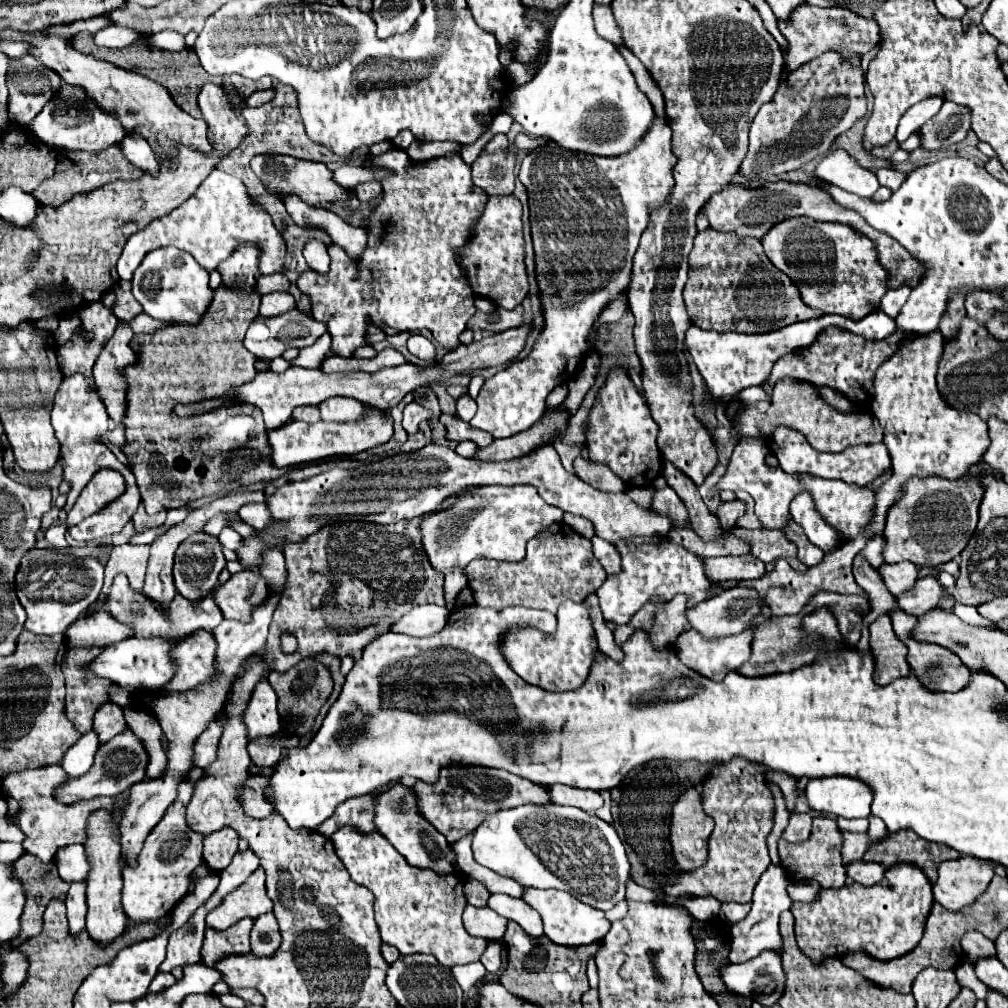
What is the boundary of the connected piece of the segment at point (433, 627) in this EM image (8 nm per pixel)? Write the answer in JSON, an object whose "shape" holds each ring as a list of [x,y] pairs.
{"shape":[[[415,606],[411,612],[407,612],[403,618],[399,618],[395,624],[391,624],[389,632],[405,634],[405,636],[433,636],[447,624],[449,610],[443,606]]]}

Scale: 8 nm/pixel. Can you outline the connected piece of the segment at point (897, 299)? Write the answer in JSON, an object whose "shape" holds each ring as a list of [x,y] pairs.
{"shape":[[[903,286],[903,288],[897,288],[897,290],[889,290],[887,296],[883,296],[881,310],[895,320],[895,316],[899,316],[899,312],[901,312],[901,306],[905,304],[909,292],[911,292],[909,286]]]}

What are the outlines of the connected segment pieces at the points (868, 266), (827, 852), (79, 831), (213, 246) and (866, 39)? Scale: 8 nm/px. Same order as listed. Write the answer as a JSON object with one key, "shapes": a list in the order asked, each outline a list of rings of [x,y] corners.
{"shapes":[[[[805,216],[787,218],[769,230],[761,244],[771,264],[797,284],[803,302],[825,314],[861,320],[871,310],[879,308],[881,296],[887,292],[887,270],[877,262],[873,242],[851,226],[813,222]]],[[[815,818],[811,836],[805,842],[791,844],[781,838],[779,840],[779,856],[781,856],[781,866],[785,868],[785,872],[789,874],[789,878],[793,882],[815,880],[815,882],[819,882],[821,888],[845,886],[847,874],[845,874],[845,866],[841,860],[841,832],[833,820]]],[[[53,764],[47,768],[35,768],[27,772],[17,772],[3,778],[1,798],[5,798],[9,806],[9,820],[17,824],[25,834],[27,840],[23,848],[35,854],[41,862],[51,862],[55,852],[67,844],[85,844],[87,840],[87,818],[95,810],[115,810],[113,798],[93,798],[81,800],[77,804],[65,806],[53,798],[53,790],[65,782],[65,772],[61,766]]],[[[213,170],[187,202],[171,210],[169,214],[153,220],[149,226],[145,226],[143,230],[135,232],[129,238],[117,262],[117,272],[121,280],[131,280],[143,256],[159,246],[175,246],[187,250],[207,272],[211,272],[217,268],[221,260],[231,256],[235,246],[241,242],[255,242],[261,248],[259,256],[261,274],[281,272],[285,260],[285,244],[281,232],[275,230],[271,216],[251,200],[241,180],[221,170]]],[[[801,4],[791,14],[791,20],[777,20],[777,24],[789,44],[787,52],[785,52],[785,70],[787,72],[801,68],[803,64],[807,64],[813,58],[819,58],[827,50],[843,52],[843,56],[857,54],[861,58],[873,46],[877,46],[881,40],[879,24],[875,24],[875,20],[865,20],[847,8],[817,8],[817,6]]]]}

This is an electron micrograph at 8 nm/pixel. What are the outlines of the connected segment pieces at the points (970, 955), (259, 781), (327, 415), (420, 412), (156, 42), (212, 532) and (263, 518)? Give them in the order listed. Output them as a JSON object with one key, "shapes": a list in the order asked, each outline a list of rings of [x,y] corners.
{"shapes":[[[[975,930],[967,932],[967,934],[961,938],[961,946],[963,946],[965,960],[971,962],[971,964],[973,964],[975,960],[981,960],[981,958],[987,958],[987,956],[993,956],[993,954],[995,954],[995,948],[991,946],[991,942],[989,942],[983,934],[979,934],[979,932],[975,932]]],[[[251,776],[245,780],[245,786],[239,788],[239,802],[243,802],[245,814],[253,818],[265,818],[275,812],[273,804],[263,796],[263,786],[267,784],[267,776]]],[[[329,398],[323,404],[319,404],[321,410],[321,418],[323,420],[337,420],[337,422],[353,422],[359,420],[365,410],[369,410],[371,406],[361,404],[359,400],[353,398]]],[[[413,401],[407,404],[403,411],[402,425],[409,435],[418,431],[418,425],[422,421],[429,420],[432,413],[421,404]]],[[[171,30],[149,36],[149,44],[155,46],[155,48],[161,48],[161,50],[169,50],[169,52],[177,52],[177,50],[187,48],[185,36],[179,34],[179,32],[171,32]]],[[[219,514],[219,516],[213,516],[205,526],[203,526],[203,532],[207,532],[209,536],[219,536],[219,532],[227,526],[225,522],[225,514]]],[[[263,502],[243,504],[239,508],[239,516],[245,524],[253,526],[255,530],[263,530],[263,528],[267,528],[267,524],[271,524],[271,514]]]]}

